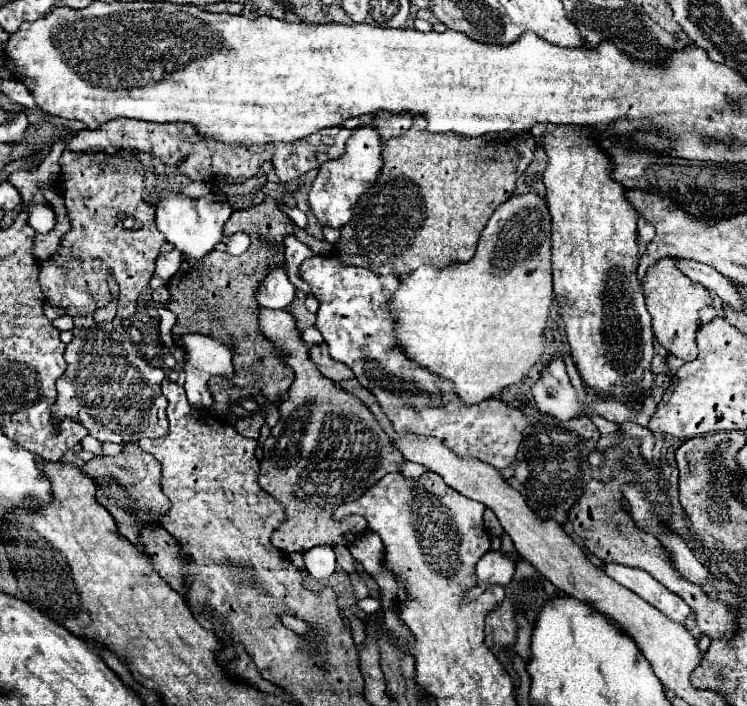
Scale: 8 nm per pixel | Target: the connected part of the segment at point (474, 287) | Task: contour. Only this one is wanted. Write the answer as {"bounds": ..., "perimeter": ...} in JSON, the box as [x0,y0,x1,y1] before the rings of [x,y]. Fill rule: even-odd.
{"bounds":[388,194,554,404],"perimeter":[[[536,194],[512,196],[496,208],[480,234],[476,254],[470,262],[436,270],[420,266],[416,272],[400,280],[398,290],[388,300],[394,318],[396,348],[426,368],[454,384],[454,394],[466,404],[478,404],[500,393],[526,376],[544,352],[548,310],[554,300],[552,266],[550,266],[550,212],[546,202]]]}

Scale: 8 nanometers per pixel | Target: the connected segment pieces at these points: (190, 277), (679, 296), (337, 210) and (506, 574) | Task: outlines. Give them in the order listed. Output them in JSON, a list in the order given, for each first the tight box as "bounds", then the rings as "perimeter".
[{"bounds":[166,196,294,416],"perimeter":[[[270,196],[266,202],[254,208],[234,212],[254,212],[252,220],[246,214],[234,214],[234,224],[252,238],[250,248],[240,256],[226,252],[210,252],[204,258],[182,256],[180,270],[168,280],[166,286],[170,292],[166,308],[176,314],[172,336],[200,332],[224,342],[228,348],[234,346],[234,378],[210,378],[208,382],[208,388],[214,396],[210,410],[218,416],[226,416],[230,404],[238,404],[240,398],[250,398],[252,392],[264,392],[270,402],[278,404],[280,394],[284,394],[294,380],[294,370],[282,360],[282,356],[278,356],[276,346],[262,334],[258,326],[260,304],[256,302],[256,290],[262,278],[266,278],[266,274],[276,266],[286,268],[284,238],[294,234],[294,224],[278,210],[276,200]]]},{"bounds":[642,258,710,362],"perimeter":[[[662,258],[654,266],[648,268],[644,282],[642,282],[642,290],[644,290],[648,312],[652,314],[654,336],[660,342],[660,346],[684,362],[694,360],[698,354],[696,342],[694,342],[694,332],[698,328],[700,308],[710,304],[708,290],[704,286],[692,282],[688,276],[680,274],[680,270],[676,270],[676,262],[672,258]]]},{"bounds":[308,126,382,228],"perimeter":[[[364,126],[354,130],[352,138],[346,142],[346,154],[342,158],[326,162],[318,170],[308,202],[322,226],[342,228],[352,218],[352,210],[354,210],[354,204],[358,202],[358,196],[364,190],[368,190],[368,186],[372,186],[372,182],[376,180],[376,174],[380,172],[380,166],[382,166],[380,152],[382,152],[380,136],[372,128]]]},{"bounds":[468,552,514,598],"perimeter":[[[486,552],[480,562],[476,564],[476,576],[478,576],[478,586],[468,594],[468,598],[474,598],[476,594],[482,594],[484,590],[488,590],[488,586],[492,584],[500,584],[506,586],[512,580],[514,574],[514,558],[504,554],[504,552]]]}]

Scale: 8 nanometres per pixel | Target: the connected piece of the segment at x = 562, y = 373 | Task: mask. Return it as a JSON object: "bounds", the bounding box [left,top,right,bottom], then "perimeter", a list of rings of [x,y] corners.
{"bounds":[532,356,584,420],"perimeter":[[[552,356],[542,372],[542,378],[532,386],[532,396],[536,408],[556,420],[568,420],[576,414],[584,414],[560,356]]]}

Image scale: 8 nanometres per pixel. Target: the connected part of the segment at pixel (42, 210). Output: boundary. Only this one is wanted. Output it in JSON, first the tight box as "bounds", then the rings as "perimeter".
{"bounds":[28,204,56,234],"perimeter":[[[32,204],[32,206],[28,206],[28,224],[40,234],[50,232],[54,228],[54,224],[56,224],[54,210],[48,204]]]}

